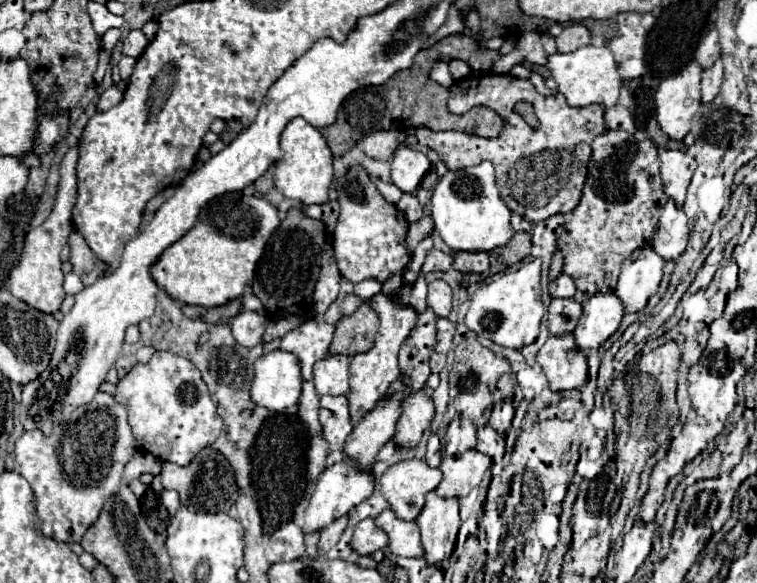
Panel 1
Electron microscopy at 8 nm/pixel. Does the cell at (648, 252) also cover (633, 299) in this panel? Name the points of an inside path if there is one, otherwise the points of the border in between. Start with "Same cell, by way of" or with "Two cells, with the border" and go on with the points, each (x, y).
Same cell, by way of (638, 292)

